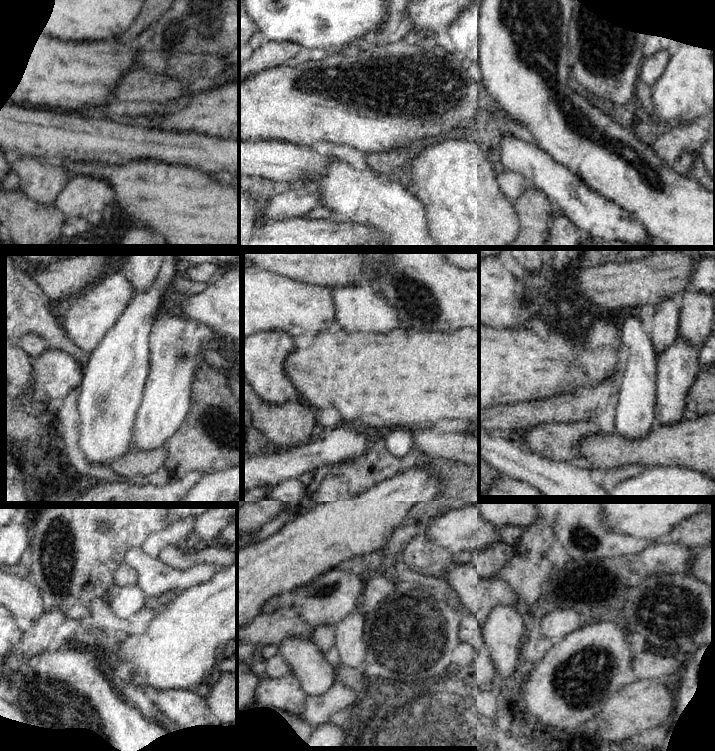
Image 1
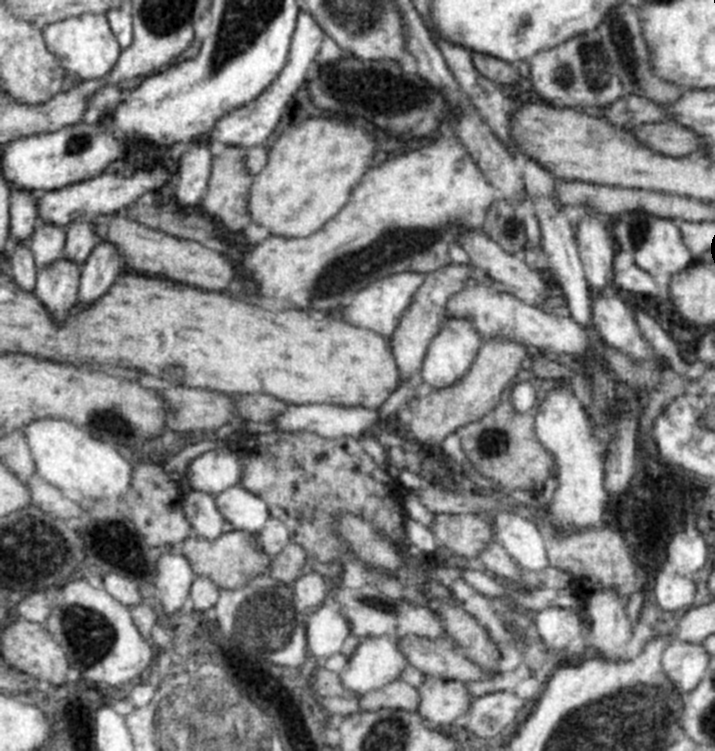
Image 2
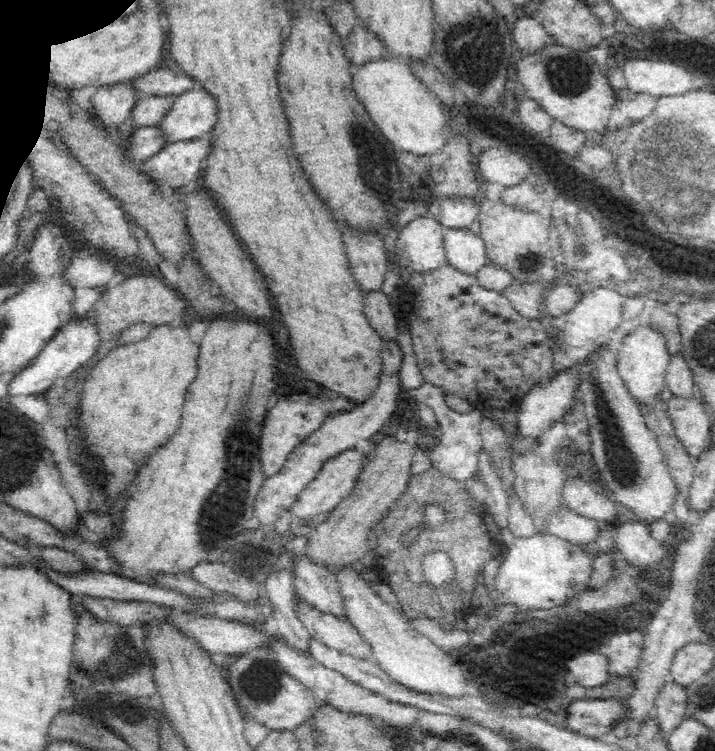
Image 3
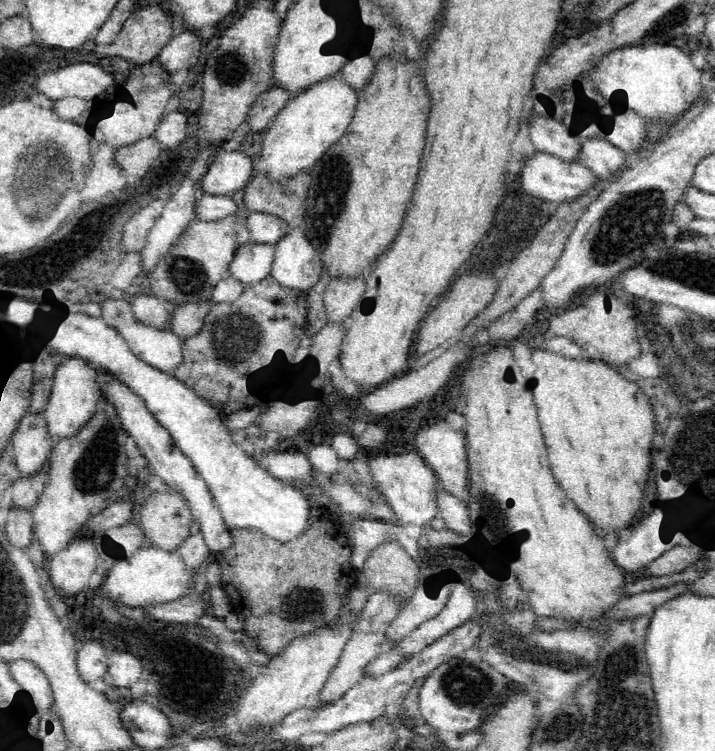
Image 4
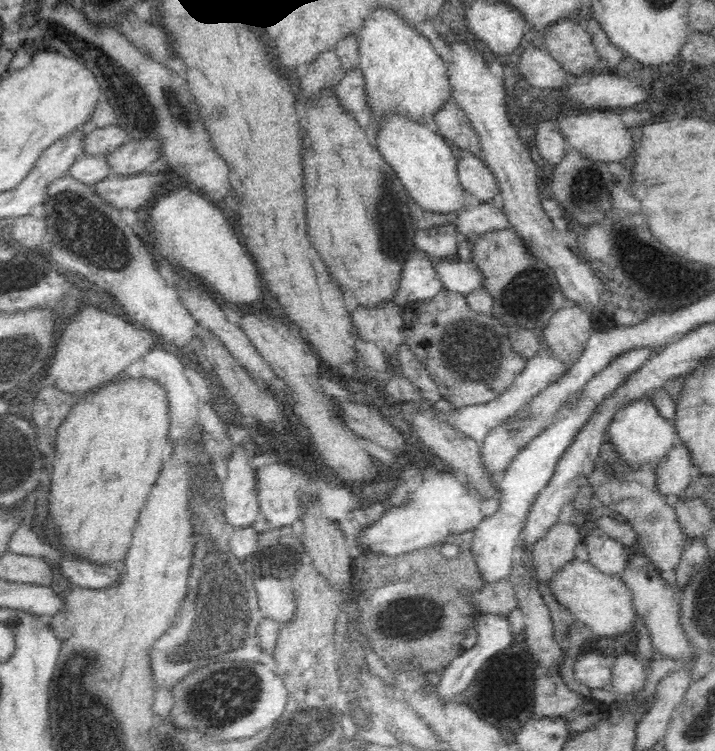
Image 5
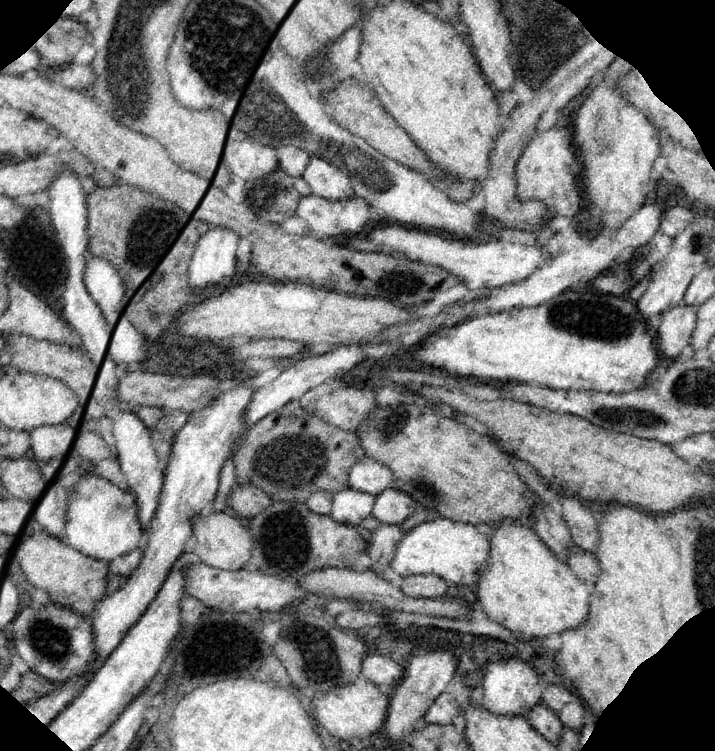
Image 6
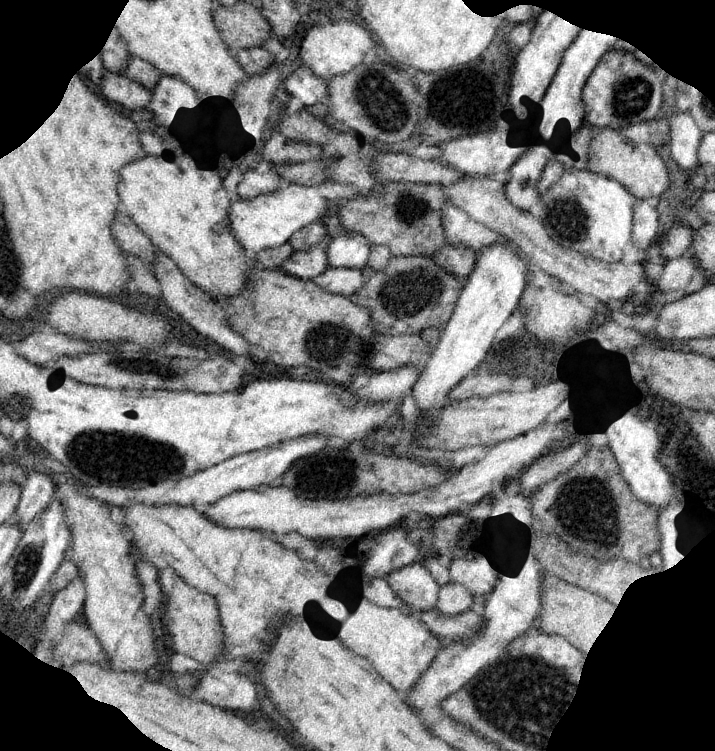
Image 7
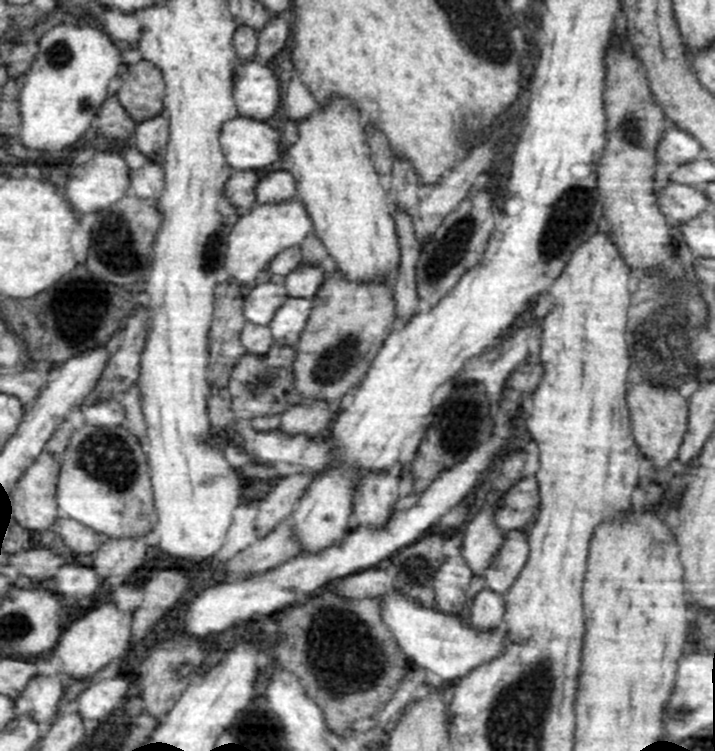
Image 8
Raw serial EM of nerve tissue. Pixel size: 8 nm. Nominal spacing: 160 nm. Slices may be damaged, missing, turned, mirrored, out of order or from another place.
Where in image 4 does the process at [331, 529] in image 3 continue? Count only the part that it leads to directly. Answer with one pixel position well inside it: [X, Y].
[388, 567]

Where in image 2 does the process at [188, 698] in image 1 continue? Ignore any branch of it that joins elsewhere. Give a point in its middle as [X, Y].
[487, 716]

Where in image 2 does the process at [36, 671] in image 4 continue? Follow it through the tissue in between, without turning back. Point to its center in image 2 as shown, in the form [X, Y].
[684, 665]

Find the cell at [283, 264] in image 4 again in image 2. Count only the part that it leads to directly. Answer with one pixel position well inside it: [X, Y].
[212, 473]

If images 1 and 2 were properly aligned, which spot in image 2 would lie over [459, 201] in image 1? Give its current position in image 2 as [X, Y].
[288, 191]

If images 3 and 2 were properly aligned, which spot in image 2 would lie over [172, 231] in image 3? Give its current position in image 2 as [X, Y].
[180, 220]

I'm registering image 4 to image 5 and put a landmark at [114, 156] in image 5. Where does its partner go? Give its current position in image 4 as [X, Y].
[600, 156]

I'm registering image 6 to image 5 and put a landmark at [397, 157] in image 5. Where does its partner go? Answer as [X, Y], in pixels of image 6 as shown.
[488, 551]

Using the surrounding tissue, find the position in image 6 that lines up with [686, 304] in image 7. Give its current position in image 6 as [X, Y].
[30, 412]

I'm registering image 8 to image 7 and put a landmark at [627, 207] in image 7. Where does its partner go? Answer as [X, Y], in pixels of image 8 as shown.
[61, 494]

